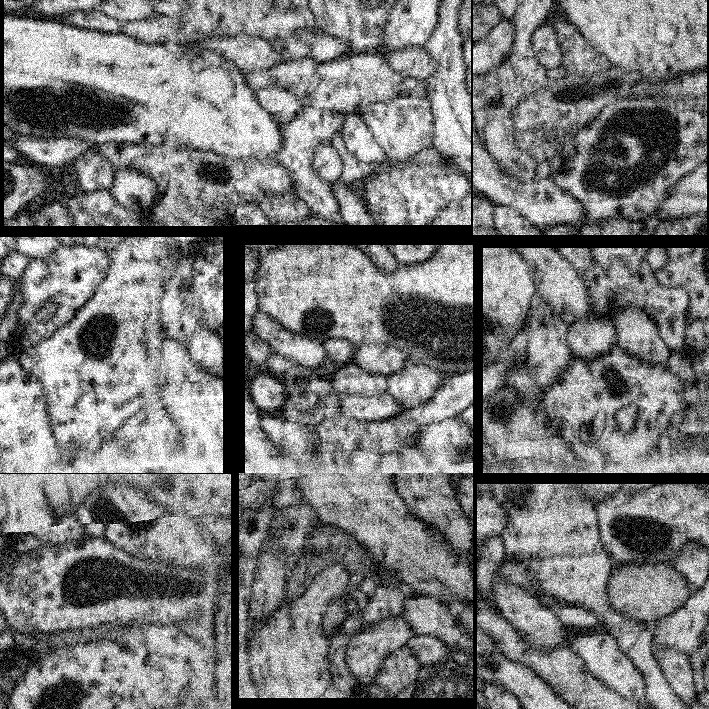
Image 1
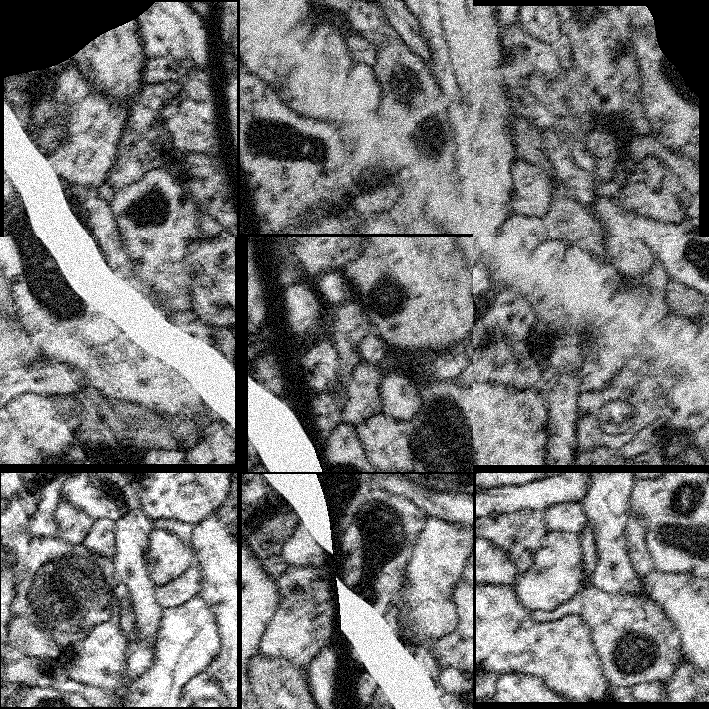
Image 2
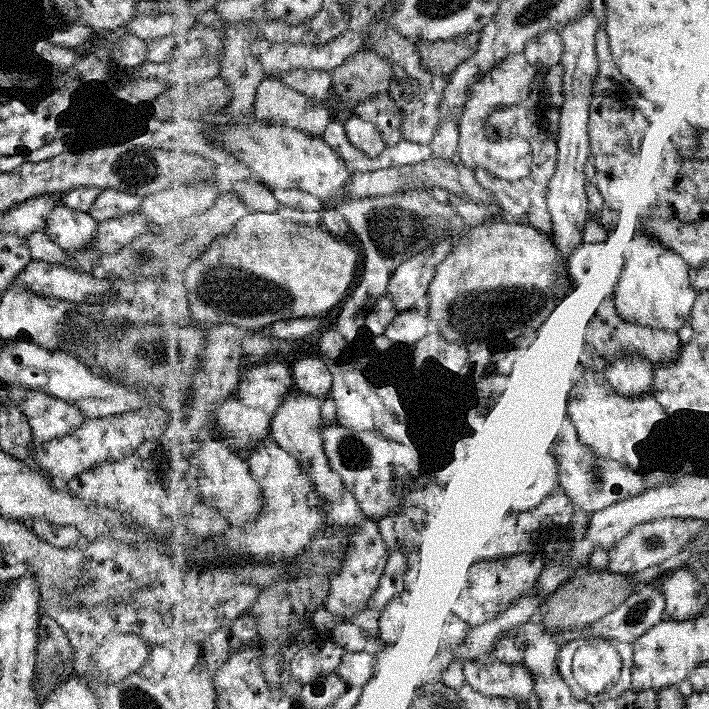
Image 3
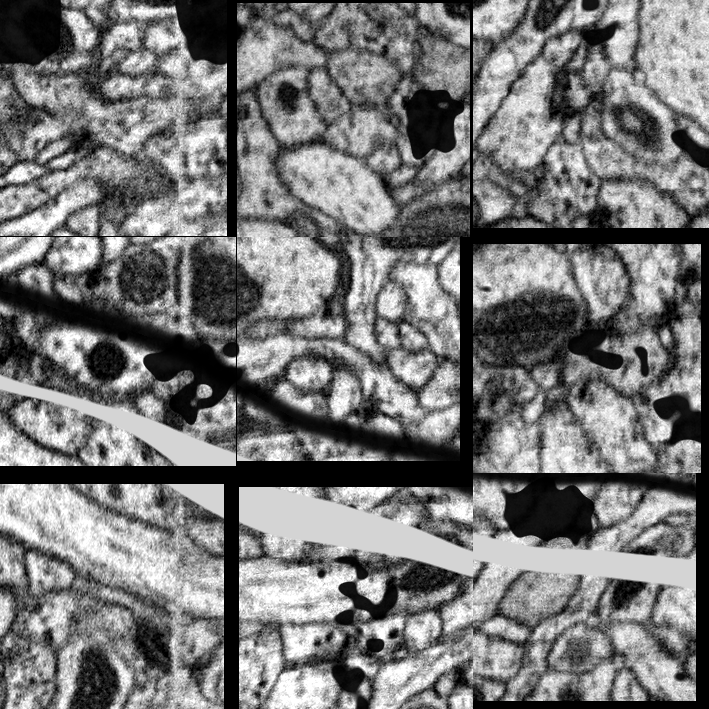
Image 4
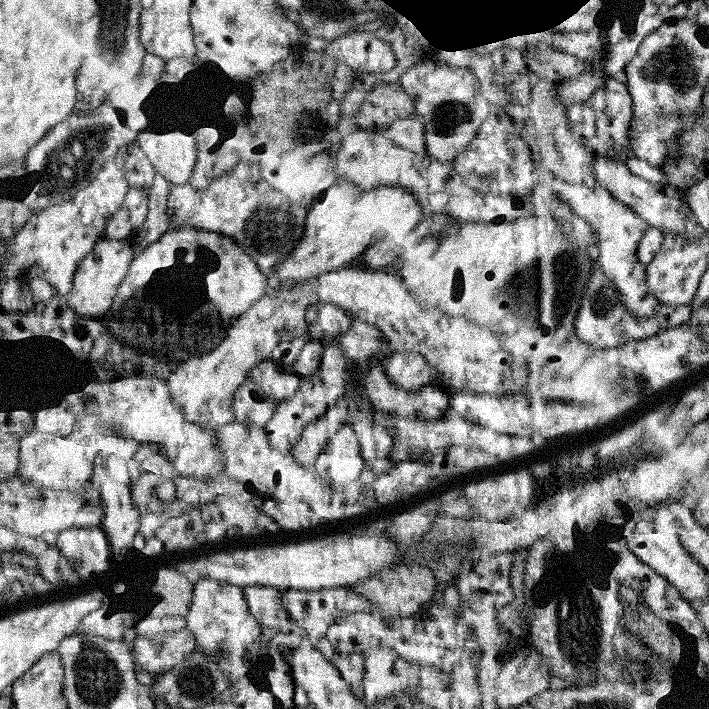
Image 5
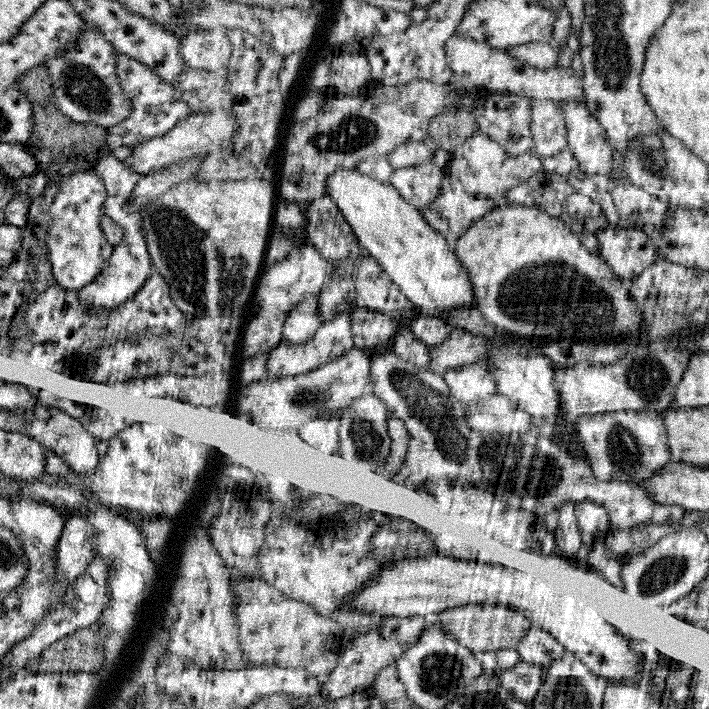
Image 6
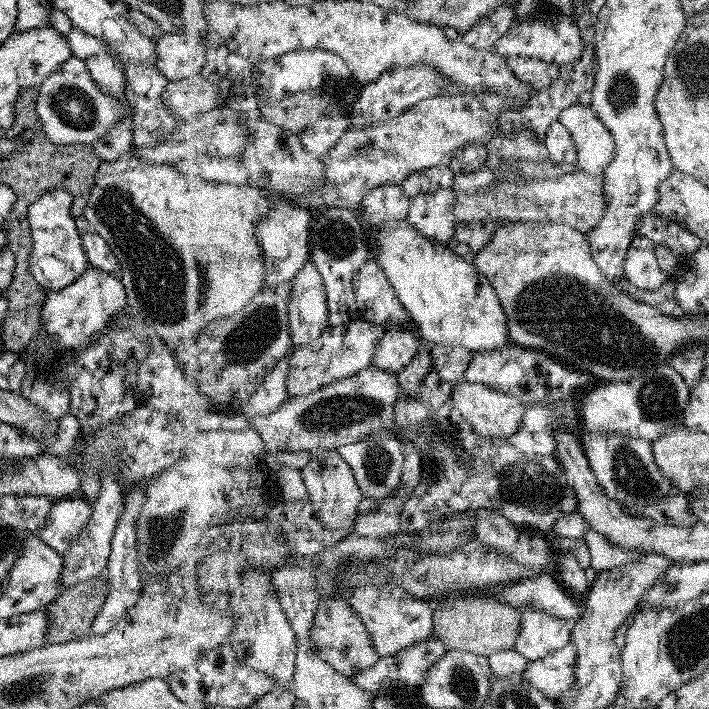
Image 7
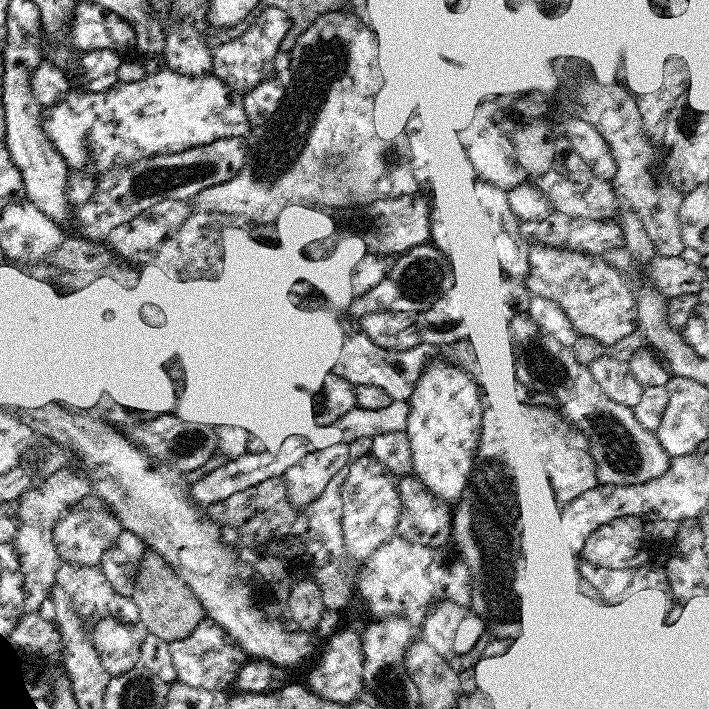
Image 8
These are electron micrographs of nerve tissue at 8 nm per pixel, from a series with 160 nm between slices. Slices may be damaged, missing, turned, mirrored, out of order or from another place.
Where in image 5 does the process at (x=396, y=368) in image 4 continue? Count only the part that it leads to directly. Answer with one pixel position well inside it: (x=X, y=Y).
(x=277, y=381)

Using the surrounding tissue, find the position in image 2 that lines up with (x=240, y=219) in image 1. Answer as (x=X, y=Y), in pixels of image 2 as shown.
(x=430, y=211)

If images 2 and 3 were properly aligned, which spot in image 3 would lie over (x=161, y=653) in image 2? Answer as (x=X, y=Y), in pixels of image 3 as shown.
(x=523, y=672)

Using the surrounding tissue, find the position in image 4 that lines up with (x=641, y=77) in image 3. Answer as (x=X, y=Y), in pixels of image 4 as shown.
(x=652, y=63)

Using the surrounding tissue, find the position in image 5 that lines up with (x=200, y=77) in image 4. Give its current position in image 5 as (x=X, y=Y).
(x=526, y=99)

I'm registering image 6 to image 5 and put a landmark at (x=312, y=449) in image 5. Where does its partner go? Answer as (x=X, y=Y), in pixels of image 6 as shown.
(x=397, y=414)

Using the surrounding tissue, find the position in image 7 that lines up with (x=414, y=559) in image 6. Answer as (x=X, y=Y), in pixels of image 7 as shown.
(x=436, y=559)

